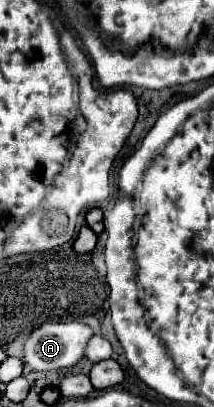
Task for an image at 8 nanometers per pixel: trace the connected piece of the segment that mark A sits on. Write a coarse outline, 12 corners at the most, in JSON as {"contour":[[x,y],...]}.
{"contour":[[47,321],[25,341],[35,371],[73,367],[93,337],[81,321]]}

